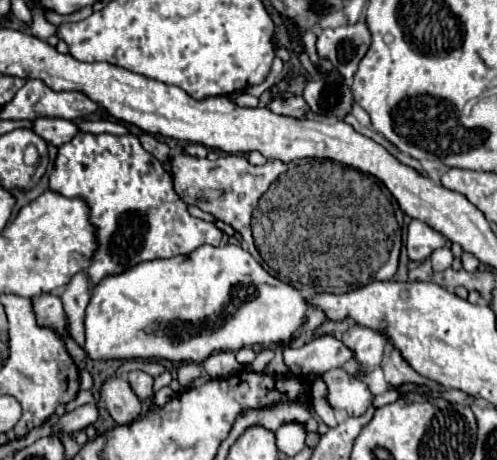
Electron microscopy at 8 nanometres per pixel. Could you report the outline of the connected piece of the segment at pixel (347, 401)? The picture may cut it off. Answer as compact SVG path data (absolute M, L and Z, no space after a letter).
M344 368L328 370L322 374L322 380L328 386L326 402L334 410L346 410L348 416L362 416L368 406L372 406L372 392L364 384L362 376L350 374Z

